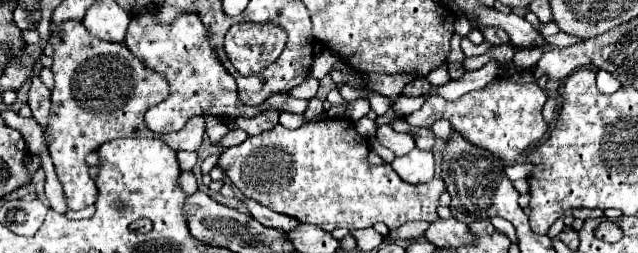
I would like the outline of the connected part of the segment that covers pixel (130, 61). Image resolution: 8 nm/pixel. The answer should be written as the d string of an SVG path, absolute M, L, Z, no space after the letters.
M70 25L60 35L50 35L54 47L54 89L48 117L50 157L64 187L70 209L84 209L96 201L96 183L88 175L86 155L100 145L120 137L156 137L174 151L198 151L204 139L204 117L192 117L178 133L154 133L144 125L144 113L168 97L166 79L142 65L126 45L106 43L86 31L84 25Z

